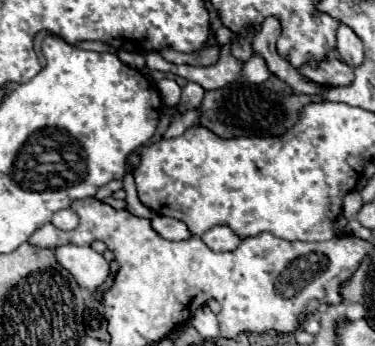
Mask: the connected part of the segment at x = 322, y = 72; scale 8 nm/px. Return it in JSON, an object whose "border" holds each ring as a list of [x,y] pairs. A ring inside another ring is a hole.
{"border":[[[333,58],[333,60],[323,60],[319,62],[319,68],[303,66],[299,72],[305,78],[311,78],[313,82],[319,82],[321,86],[347,86],[351,84],[353,78],[353,68],[349,68],[345,62]]]}

